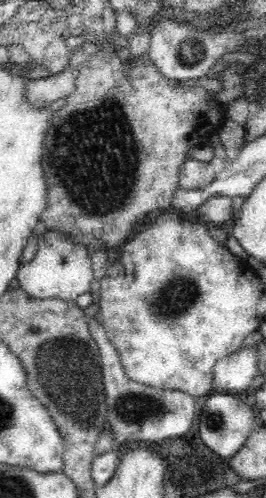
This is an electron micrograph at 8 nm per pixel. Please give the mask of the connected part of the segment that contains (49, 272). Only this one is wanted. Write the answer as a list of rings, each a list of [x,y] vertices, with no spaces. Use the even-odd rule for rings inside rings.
[[[46,231],[38,237],[35,256],[17,271],[19,288],[33,299],[60,299],[76,302],[78,295],[90,291],[94,279],[91,254],[85,245],[73,242],[60,232]]]

